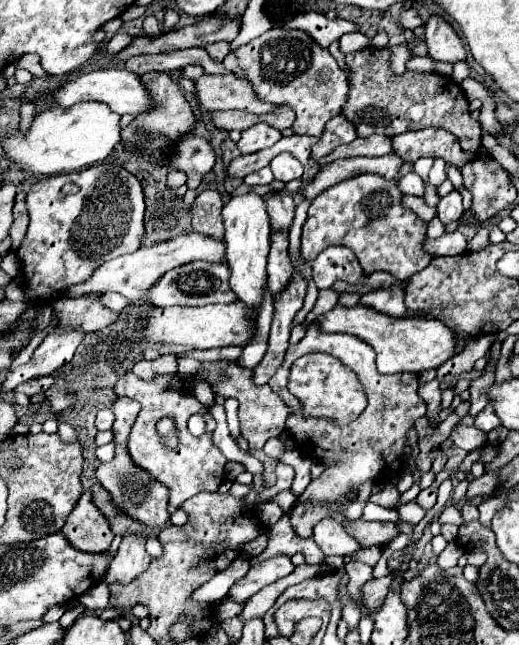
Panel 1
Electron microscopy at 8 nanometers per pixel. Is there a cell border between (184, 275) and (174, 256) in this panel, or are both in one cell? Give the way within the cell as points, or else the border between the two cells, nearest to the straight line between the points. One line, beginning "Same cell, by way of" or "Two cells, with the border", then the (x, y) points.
Two cells, with the border (146, 300), (148, 289), (151, 289), (151, 286), (155, 285), (163, 274), (166, 274), (173, 268), (178, 268), (194, 261), (226, 263)

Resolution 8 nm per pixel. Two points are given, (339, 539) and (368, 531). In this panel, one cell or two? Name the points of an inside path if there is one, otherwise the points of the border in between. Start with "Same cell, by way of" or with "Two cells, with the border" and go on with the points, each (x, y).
Two cells, with the border (342, 524), (343, 528), (350, 535), (353, 535), (353, 538), (355, 538), (357, 542), (360, 542), (360, 545), (362, 545), (362, 547)

